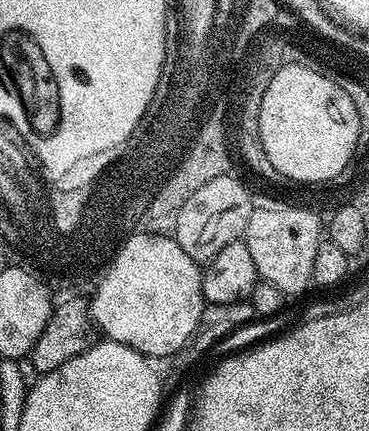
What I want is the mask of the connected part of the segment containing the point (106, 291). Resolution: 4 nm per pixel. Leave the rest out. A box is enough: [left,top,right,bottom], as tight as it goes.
[90,238,206,358]

